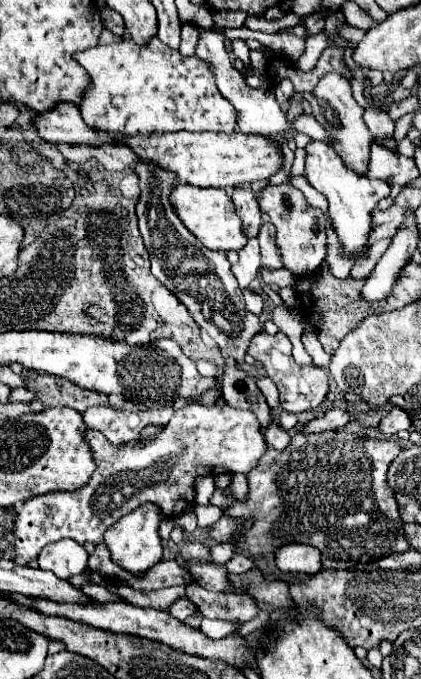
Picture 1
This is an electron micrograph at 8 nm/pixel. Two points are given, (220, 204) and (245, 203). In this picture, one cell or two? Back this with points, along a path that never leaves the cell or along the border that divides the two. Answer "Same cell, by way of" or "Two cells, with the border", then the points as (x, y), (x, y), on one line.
Two cells, with the border (231, 194), (231, 199), (233, 199), (236, 214), (240, 217), (241, 220), (242, 232), (246, 235), (246, 238), (249, 239)

